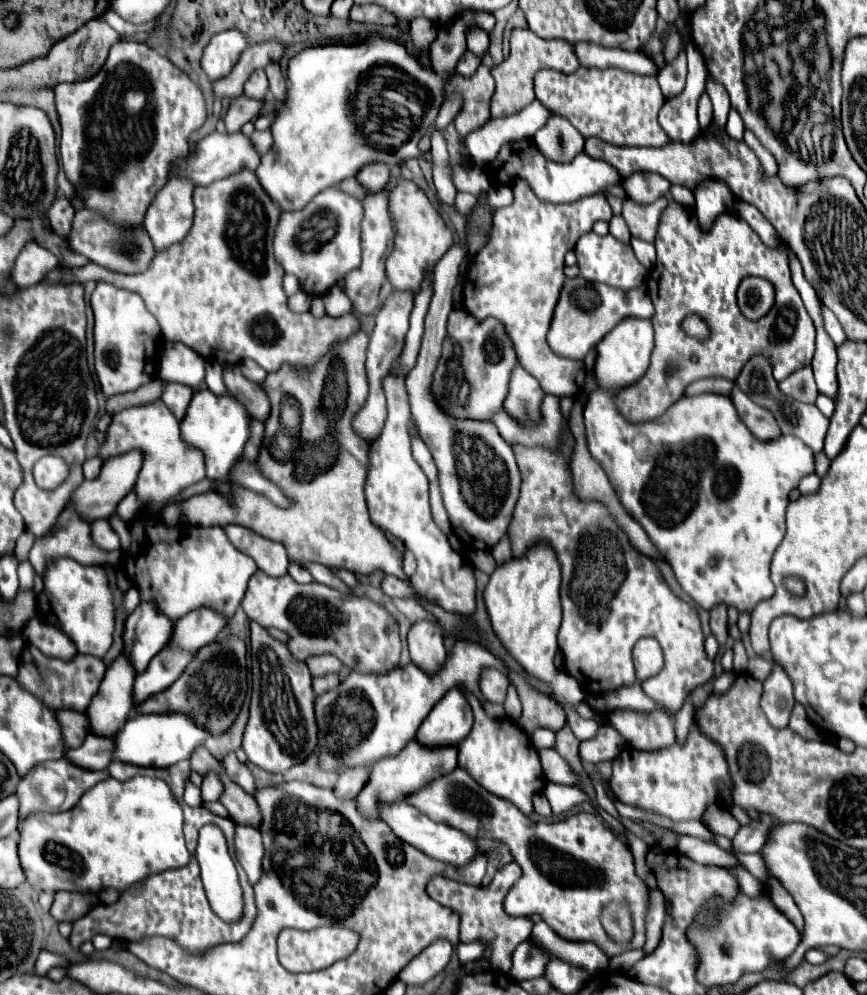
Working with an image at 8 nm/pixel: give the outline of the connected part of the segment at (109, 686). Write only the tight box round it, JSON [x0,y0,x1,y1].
[87,654,137,732]

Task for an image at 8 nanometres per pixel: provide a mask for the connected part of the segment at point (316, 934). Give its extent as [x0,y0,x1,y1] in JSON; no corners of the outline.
[277,926,359,972]

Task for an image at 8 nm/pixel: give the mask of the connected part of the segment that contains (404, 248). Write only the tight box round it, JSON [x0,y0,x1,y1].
[387,180,453,292]

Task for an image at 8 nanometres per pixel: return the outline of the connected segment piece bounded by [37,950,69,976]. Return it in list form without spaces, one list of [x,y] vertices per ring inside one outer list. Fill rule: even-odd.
[[[41,950],[41,956],[37,958],[37,974],[45,976],[51,968],[57,968],[57,966],[67,966],[67,958],[61,956],[61,954],[53,954],[49,950]]]

